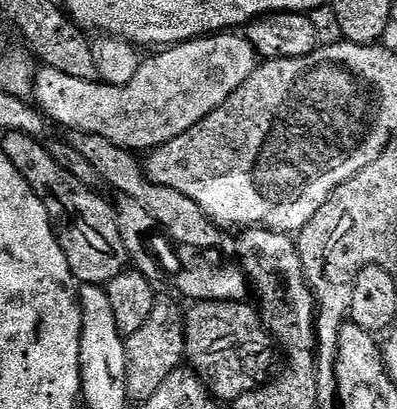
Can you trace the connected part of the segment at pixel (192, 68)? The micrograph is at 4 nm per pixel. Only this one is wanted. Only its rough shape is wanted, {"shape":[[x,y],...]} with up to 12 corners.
{"shape":[[238,31],[147,56],[127,85],[39,68],[51,122],[149,151],[260,64]]}

